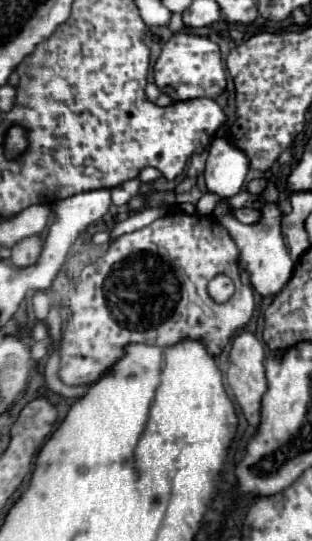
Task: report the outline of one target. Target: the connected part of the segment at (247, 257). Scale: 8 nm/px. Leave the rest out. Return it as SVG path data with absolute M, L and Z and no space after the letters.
M219 203L217 209L213 211L213 215L229 231L231 239L237 243L237 247L239 247L239 267L249 273L255 291L263 297L279 293L281 287L289 281L289 277L293 273L293 259L291 259L289 249L287 249L287 245L283 241L283 235L281 235L283 213L281 213L279 205L277 203L265 203L257 225L243 225L241 221L237 221L231 215L231 207L227 203Z

